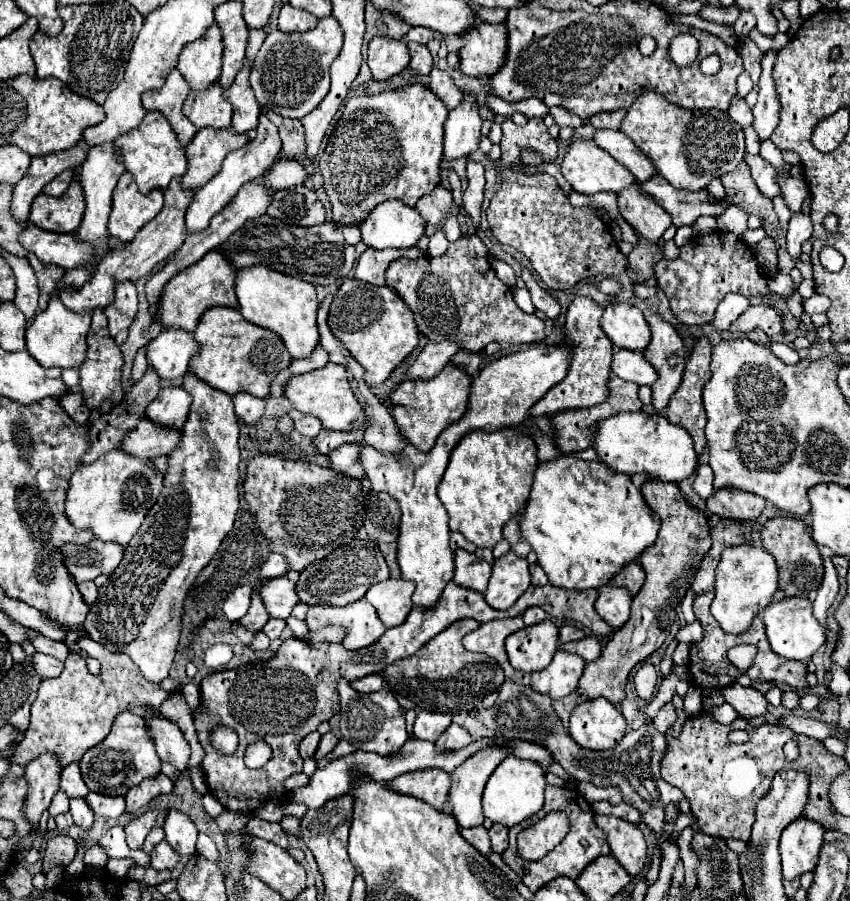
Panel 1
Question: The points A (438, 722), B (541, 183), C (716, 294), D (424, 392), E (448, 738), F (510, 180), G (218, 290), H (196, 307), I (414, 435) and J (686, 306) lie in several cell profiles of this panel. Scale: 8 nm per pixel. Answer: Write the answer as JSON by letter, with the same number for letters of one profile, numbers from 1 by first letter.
{"A":1,"B":2,"C":3,"D":4,"E":5,"F":2,"G":6,"H":6,"I":4,"J":3}

